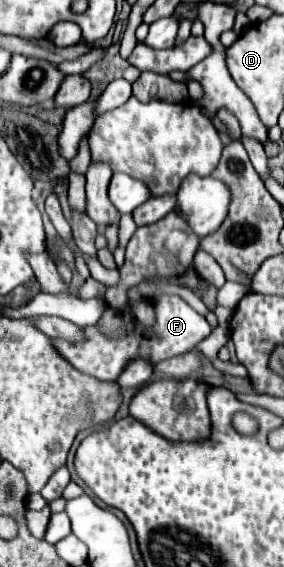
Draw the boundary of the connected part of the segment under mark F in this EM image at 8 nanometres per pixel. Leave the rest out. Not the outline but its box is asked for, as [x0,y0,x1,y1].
[54,294,212,380]

